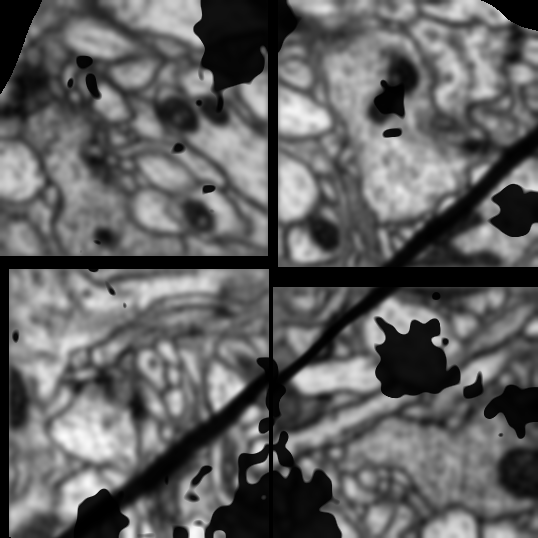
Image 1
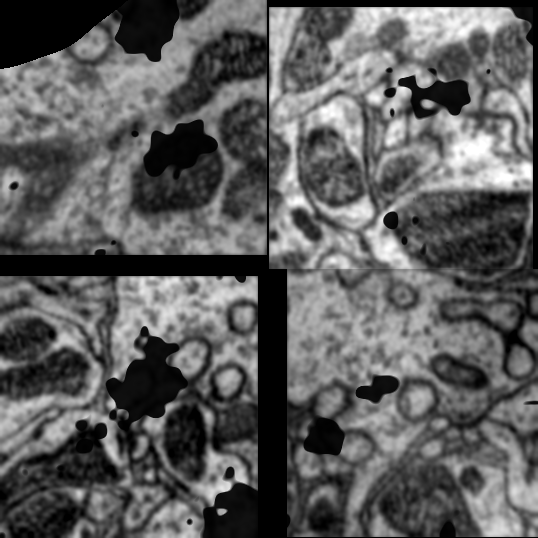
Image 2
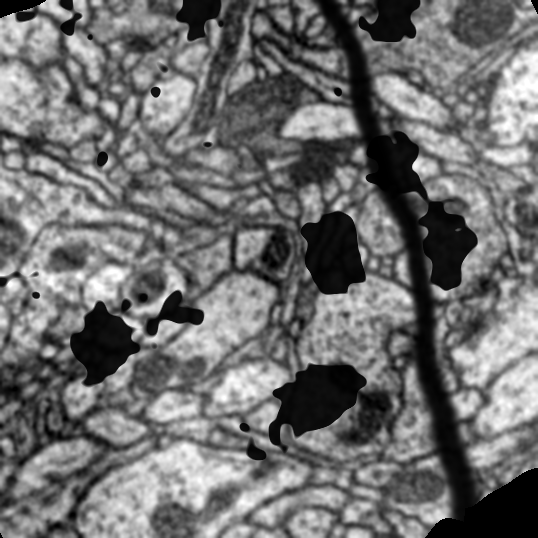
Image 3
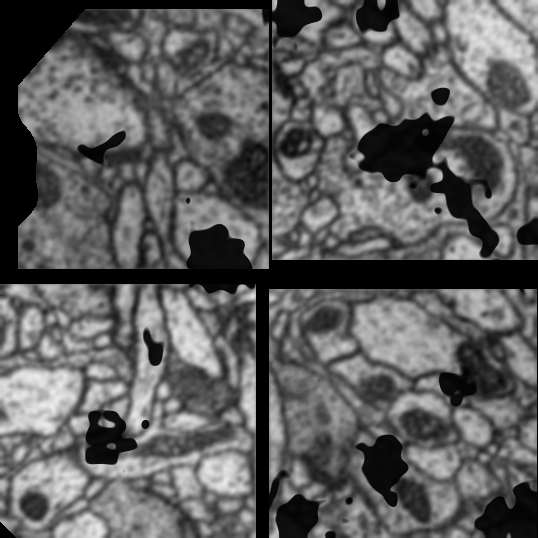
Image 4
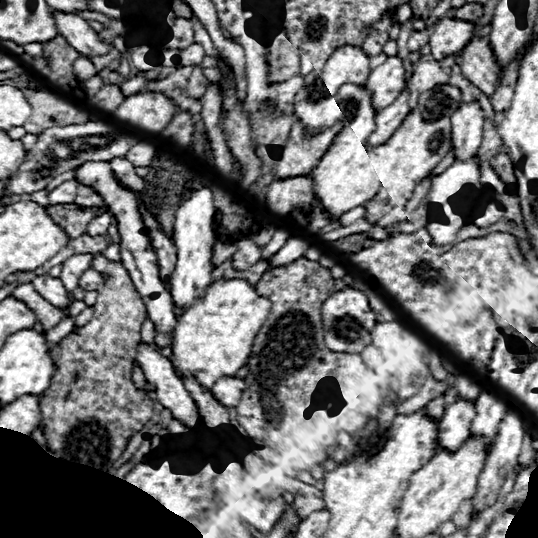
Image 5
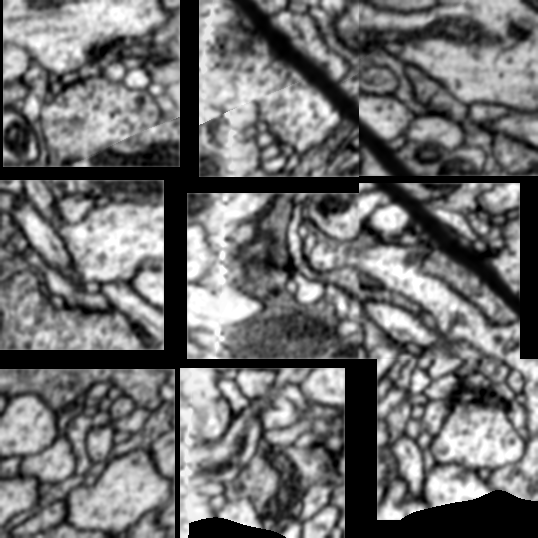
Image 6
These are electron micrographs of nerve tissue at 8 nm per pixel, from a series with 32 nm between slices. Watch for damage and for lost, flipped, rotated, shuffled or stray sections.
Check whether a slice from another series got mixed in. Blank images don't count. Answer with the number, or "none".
2

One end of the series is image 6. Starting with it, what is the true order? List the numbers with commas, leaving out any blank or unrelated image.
6, 1, 5, 3, 4

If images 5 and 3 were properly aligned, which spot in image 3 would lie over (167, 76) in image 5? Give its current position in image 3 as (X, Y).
(125, 133)

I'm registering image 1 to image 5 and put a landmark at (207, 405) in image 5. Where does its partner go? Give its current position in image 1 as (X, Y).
(477, 343)

